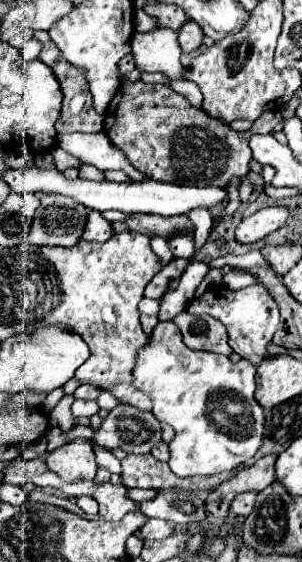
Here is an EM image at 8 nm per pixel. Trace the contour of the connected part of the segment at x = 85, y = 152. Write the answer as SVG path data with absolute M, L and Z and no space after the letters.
M100 131L100 133L72 133L72 135L58 135L58 147L68 151L70 155L78 157L82 163L90 163L94 167L98 167L100 171L108 171L108 169L120 169L124 171L128 177L132 177L134 181L146 181L150 177L146 177L144 173L136 173L134 167L130 167L128 163L128 157L122 155L122 151L118 151L118 147L112 145L112 141L108 141L106 133Z

